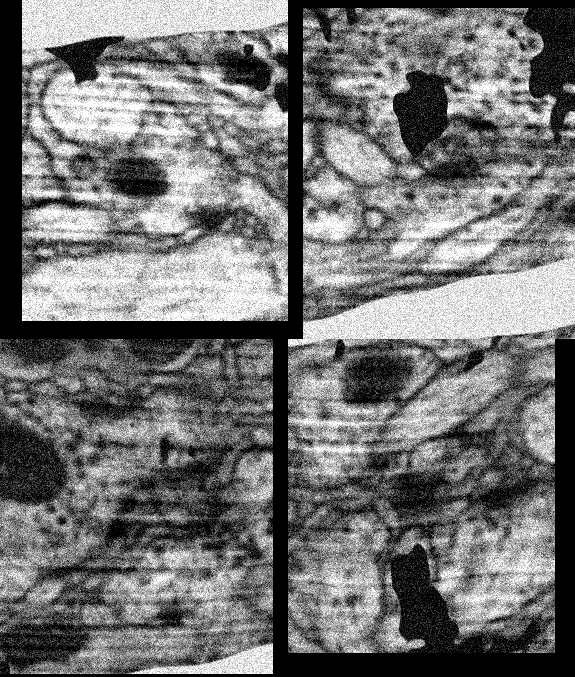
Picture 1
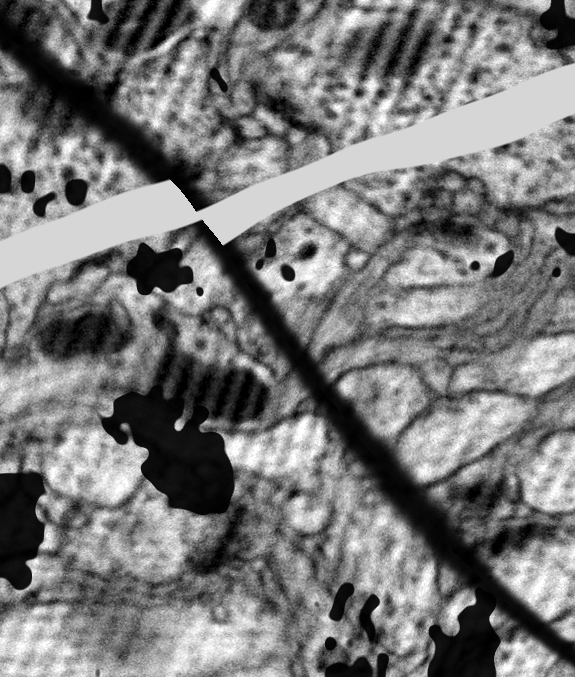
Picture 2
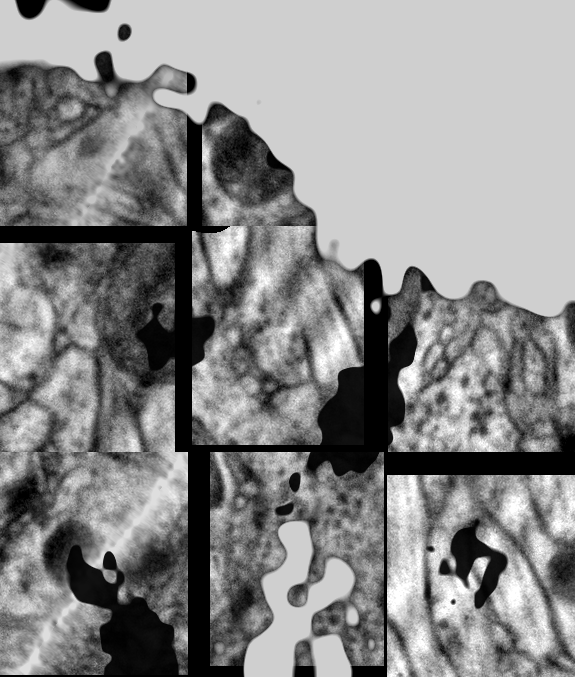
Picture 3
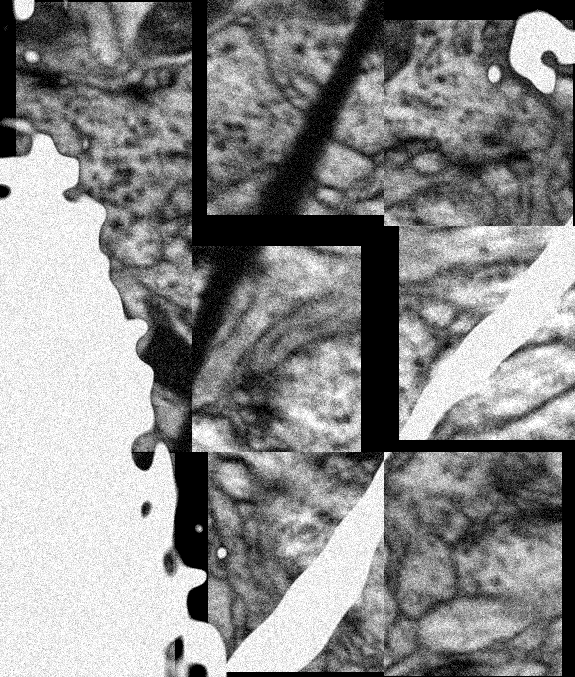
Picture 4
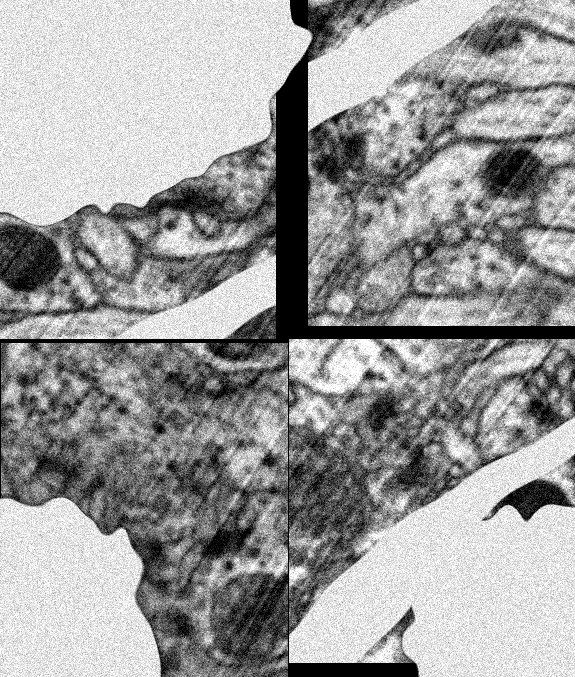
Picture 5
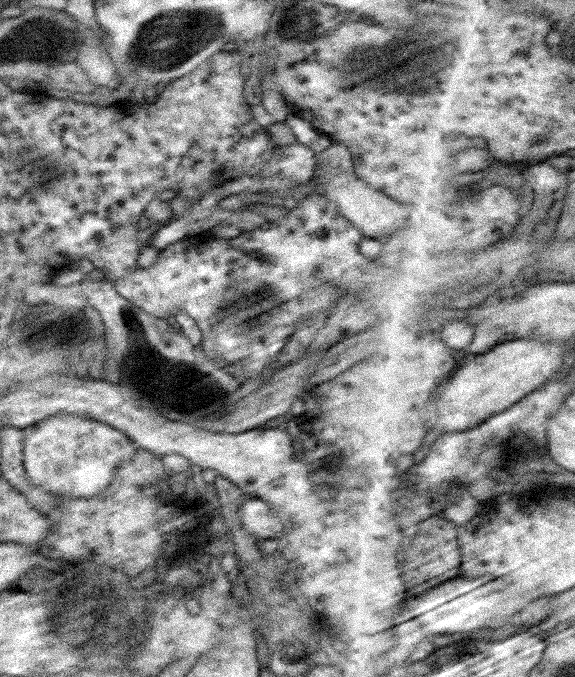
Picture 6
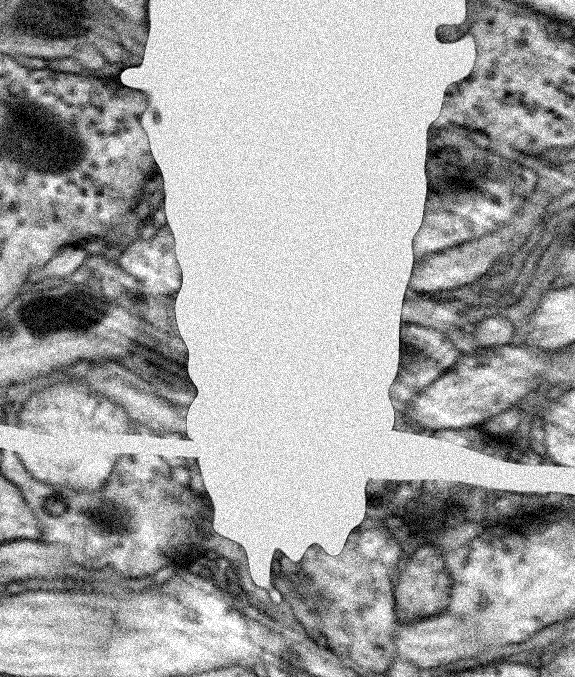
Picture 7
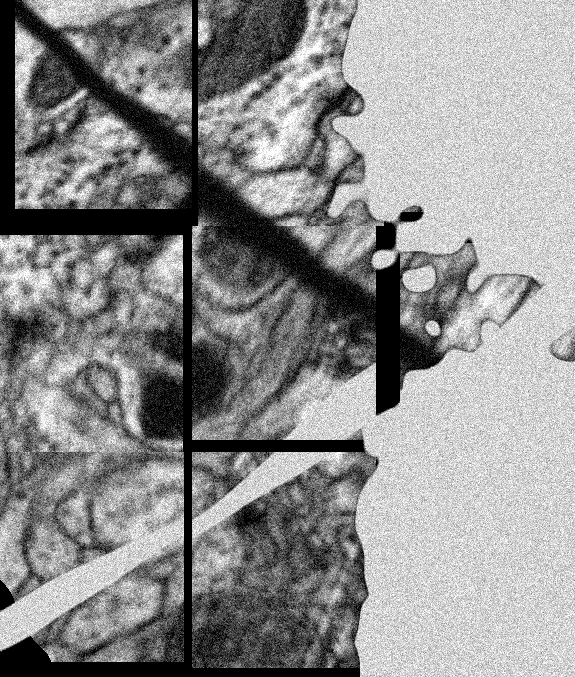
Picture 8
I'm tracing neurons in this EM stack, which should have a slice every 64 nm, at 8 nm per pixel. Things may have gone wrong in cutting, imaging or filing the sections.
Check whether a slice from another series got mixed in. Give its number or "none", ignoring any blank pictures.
none

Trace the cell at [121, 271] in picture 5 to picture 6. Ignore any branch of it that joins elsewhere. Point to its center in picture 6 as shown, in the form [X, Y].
[376, 216]

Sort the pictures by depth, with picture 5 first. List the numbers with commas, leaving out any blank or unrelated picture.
5, 3, 8, 4, 6, 2, 7, 1

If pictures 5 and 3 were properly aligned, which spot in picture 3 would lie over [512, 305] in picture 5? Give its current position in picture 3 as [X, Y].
[293, 273]

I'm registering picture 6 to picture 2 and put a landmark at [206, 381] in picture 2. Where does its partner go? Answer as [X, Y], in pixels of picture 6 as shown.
[170, 376]

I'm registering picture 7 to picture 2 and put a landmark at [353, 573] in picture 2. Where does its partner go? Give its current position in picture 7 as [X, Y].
[308, 588]

